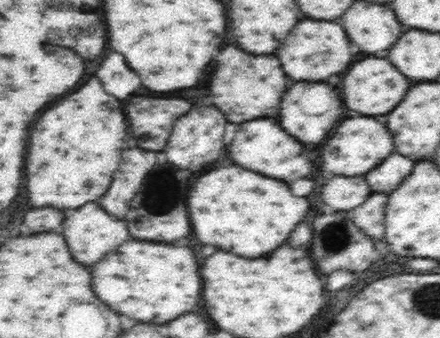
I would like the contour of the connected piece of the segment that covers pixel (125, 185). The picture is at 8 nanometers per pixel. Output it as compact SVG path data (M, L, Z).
M126 149L122 151L122 163L114 173L114 181L106 195L98 199L98 203L110 211L110 215L124 219L126 211L130 209L130 201L138 193L148 171L158 163L158 153L144 151L144 149Z

